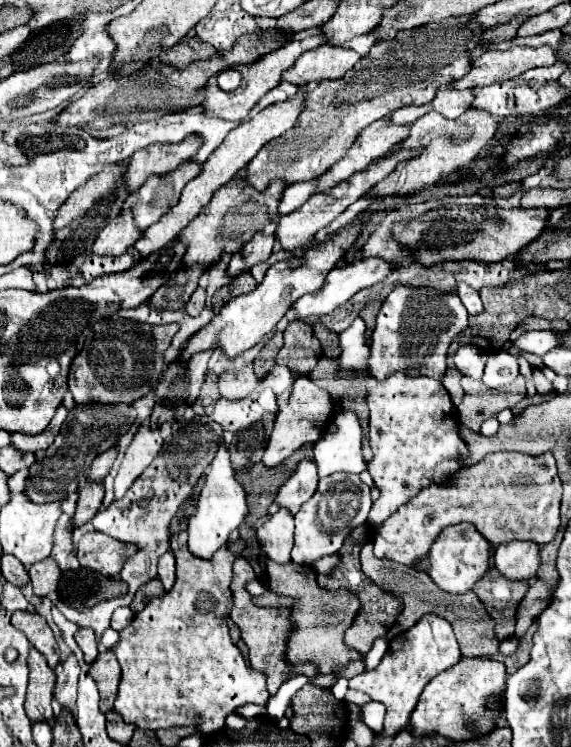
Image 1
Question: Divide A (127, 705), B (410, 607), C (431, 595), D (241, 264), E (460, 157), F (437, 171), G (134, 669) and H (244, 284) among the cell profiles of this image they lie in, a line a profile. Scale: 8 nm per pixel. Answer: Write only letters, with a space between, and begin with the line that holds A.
A G
B C
D
E F
H

